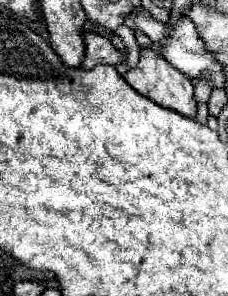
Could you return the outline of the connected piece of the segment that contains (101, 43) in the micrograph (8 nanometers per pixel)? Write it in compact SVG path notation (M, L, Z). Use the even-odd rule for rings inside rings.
M83 32L83 42L85 42L85 58L81 68L91 70L97 64L119 64L125 60L125 56L113 48L111 40L105 36L99 36L95 32Z

